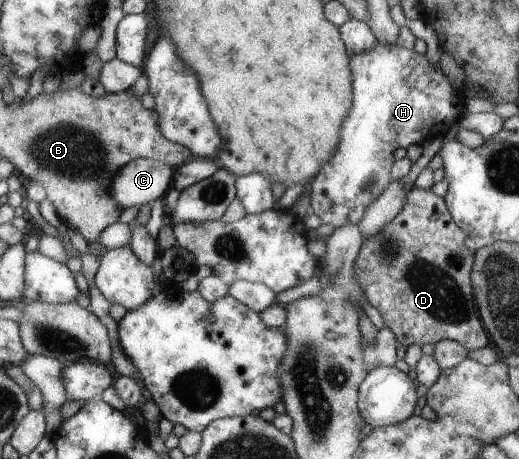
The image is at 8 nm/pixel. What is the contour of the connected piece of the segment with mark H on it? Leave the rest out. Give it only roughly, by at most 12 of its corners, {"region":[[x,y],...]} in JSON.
{"region":[[401,27],[351,55],[353,105],[315,175],[313,213],[361,223],[395,149],[465,117]]}

